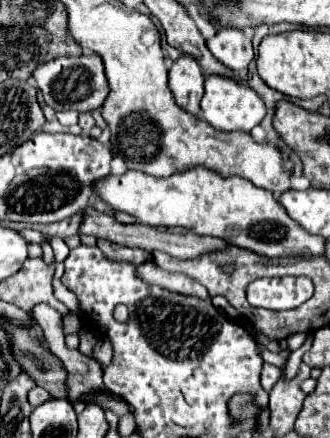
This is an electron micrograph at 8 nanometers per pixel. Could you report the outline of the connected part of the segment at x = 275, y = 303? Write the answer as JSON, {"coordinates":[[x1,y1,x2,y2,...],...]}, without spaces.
{"coordinates":[[302,276,286,278,260,278,248,286,248,298,252,306,264,306,270,310,288,310,306,302,314,292,312,280]]}

